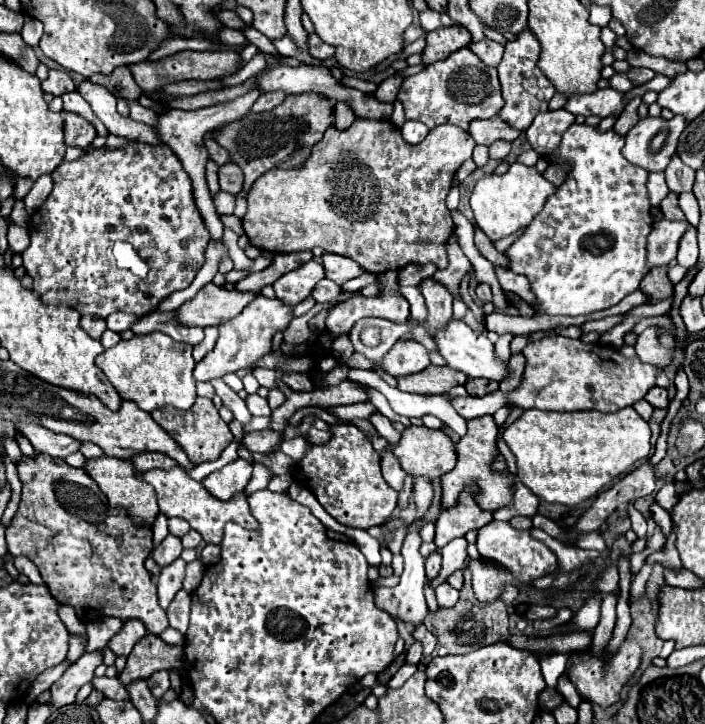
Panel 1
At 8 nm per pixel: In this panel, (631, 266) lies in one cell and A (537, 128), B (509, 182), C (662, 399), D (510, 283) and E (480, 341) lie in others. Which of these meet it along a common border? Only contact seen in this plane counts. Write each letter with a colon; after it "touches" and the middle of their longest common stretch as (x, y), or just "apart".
A: touches (560, 139)
B: touches (543, 206)
C: apart
D: touches (529, 283)
E: apart

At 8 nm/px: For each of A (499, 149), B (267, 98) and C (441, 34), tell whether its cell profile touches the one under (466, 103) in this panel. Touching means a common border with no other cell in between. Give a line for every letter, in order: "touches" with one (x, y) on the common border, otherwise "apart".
A: apart
B: apart
C: touches (448, 55)

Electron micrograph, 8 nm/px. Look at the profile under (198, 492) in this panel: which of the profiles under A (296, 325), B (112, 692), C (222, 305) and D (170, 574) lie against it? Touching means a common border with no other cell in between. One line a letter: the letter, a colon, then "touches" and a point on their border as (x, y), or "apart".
A: apart
B: apart
C: apart
D: apart

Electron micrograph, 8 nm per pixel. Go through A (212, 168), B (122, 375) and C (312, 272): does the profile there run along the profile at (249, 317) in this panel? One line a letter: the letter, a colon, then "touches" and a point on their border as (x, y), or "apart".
A: apart
B: touches (193, 372)
C: touches (283, 302)

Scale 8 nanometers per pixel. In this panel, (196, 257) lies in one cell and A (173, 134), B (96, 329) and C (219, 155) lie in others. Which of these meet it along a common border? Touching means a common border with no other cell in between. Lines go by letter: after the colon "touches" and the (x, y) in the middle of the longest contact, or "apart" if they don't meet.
A: touches (192, 187)
B: touches (93, 316)
C: apart

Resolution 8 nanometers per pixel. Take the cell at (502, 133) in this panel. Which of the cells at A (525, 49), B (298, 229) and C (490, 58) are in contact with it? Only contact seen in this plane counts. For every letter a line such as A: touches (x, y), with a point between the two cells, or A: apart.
A: touches (509, 124)
B: touches (472, 138)
C: apart

